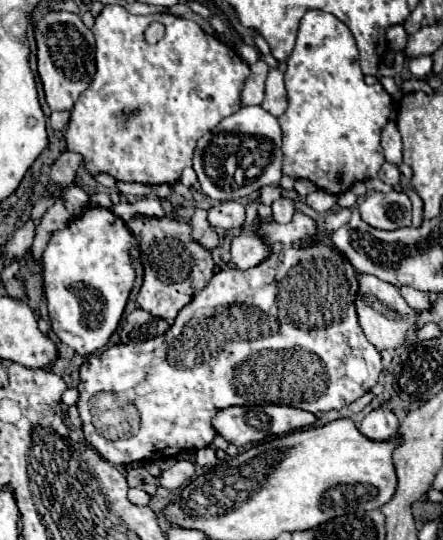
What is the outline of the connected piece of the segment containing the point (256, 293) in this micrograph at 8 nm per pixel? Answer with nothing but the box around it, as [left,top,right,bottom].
[77,213,383,465]

